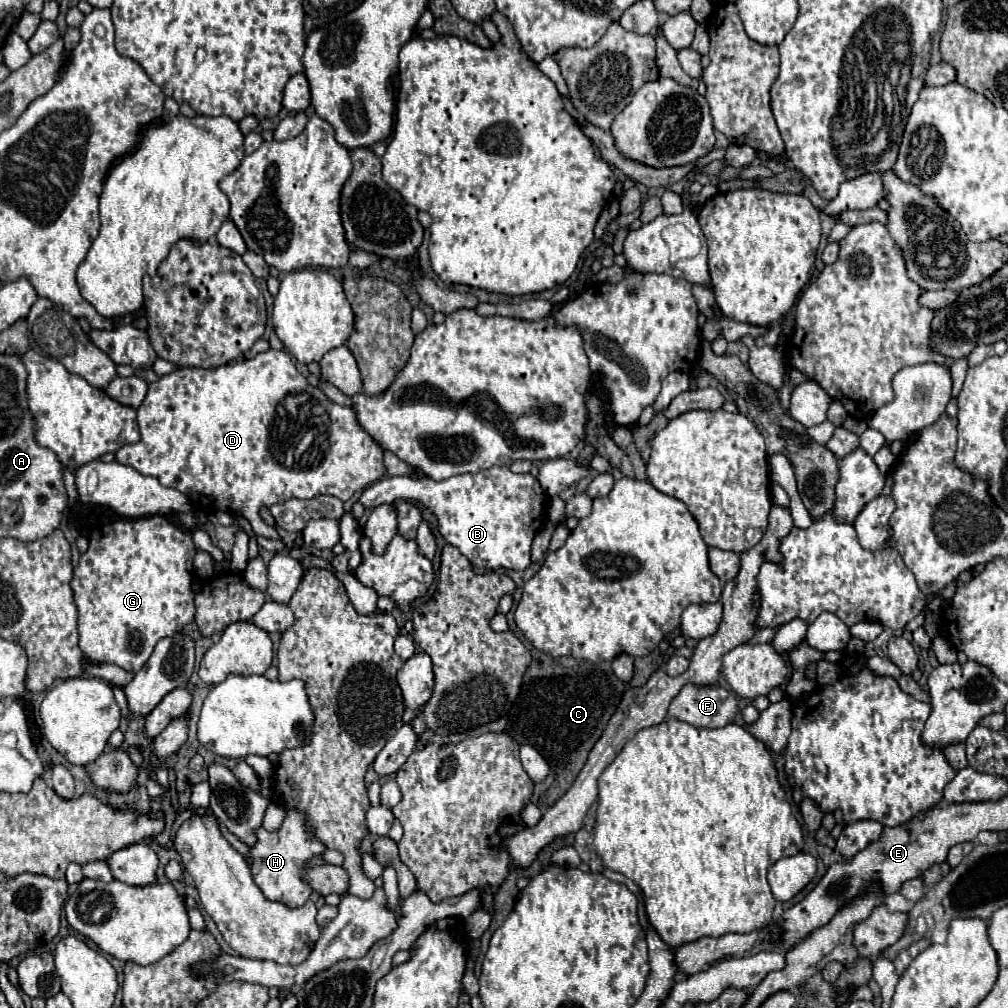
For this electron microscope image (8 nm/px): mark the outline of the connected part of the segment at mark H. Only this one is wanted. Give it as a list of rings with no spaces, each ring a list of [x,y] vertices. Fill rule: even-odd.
[[[288,810],[284,824],[278,832],[268,832],[260,828],[258,832],[258,844],[250,848],[254,864],[252,864],[252,876],[258,888],[264,892],[268,900],[280,900],[288,904],[290,908],[302,906],[310,894],[312,888],[304,884],[302,880],[302,864],[314,856],[320,856],[324,852],[324,846],[316,840],[312,832],[304,830],[304,814],[296,810]]]

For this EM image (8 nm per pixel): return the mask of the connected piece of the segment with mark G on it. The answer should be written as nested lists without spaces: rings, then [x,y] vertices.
[[[148,516],[148,518],[136,518],[136,520],[120,520],[114,522],[110,526],[106,526],[100,532],[92,532],[90,534],[90,546],[88,552],[82,554],[78,568],[74,570],[74,580],[72,580],[72,590],[74,590],[74,600],[78,606],[78,634],[80,634],[80,650],[94,662],[102,662],[102,664],[116,664],[128,672],[138,672],[146,662],[148,656],[152,654],[152,648],[156,646],[158,640],[162,640],[164,636],[172,636],[172,632],[180,632],[188,622],[194,620],[194,594],[192,594],[192,580],[194,580],[194,560],[196,548],[192,542],[192,536],[188,530],[182,530],[178,526],[174,526],[172,522],[168,522],[164,516]]]

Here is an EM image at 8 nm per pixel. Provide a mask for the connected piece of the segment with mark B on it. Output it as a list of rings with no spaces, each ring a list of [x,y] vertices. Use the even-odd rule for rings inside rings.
[[[488,468],[478,474],[462,474],[452,476],[448,480],[432,480],[428,476],[412,478],[412,474],[404,476],[384,476],[376,484],[370,484],[362,496],[360,502],[364,508],[376,508],[380,504],[392,504],[394,500],[412,500],[420,502],[424,508],[428,508],[438,518],[438,532],[442,538],[456,546],[462,556],[470,560],[472,566],[484,568],[484,570],[526,570],[530,566],[530,548],[536,532],[544,524],[544,490],[540,488],[538,478],[532,474],[514,474],[510,468]]]

